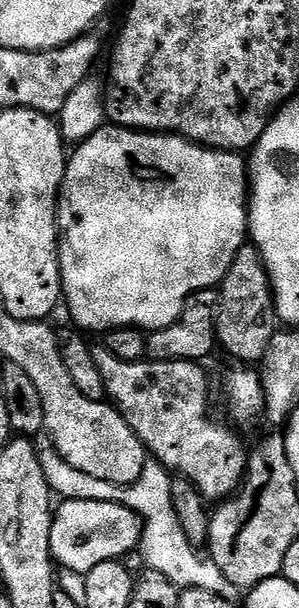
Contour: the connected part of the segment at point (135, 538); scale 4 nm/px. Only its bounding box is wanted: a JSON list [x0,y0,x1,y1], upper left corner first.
[51,500,141,574]

